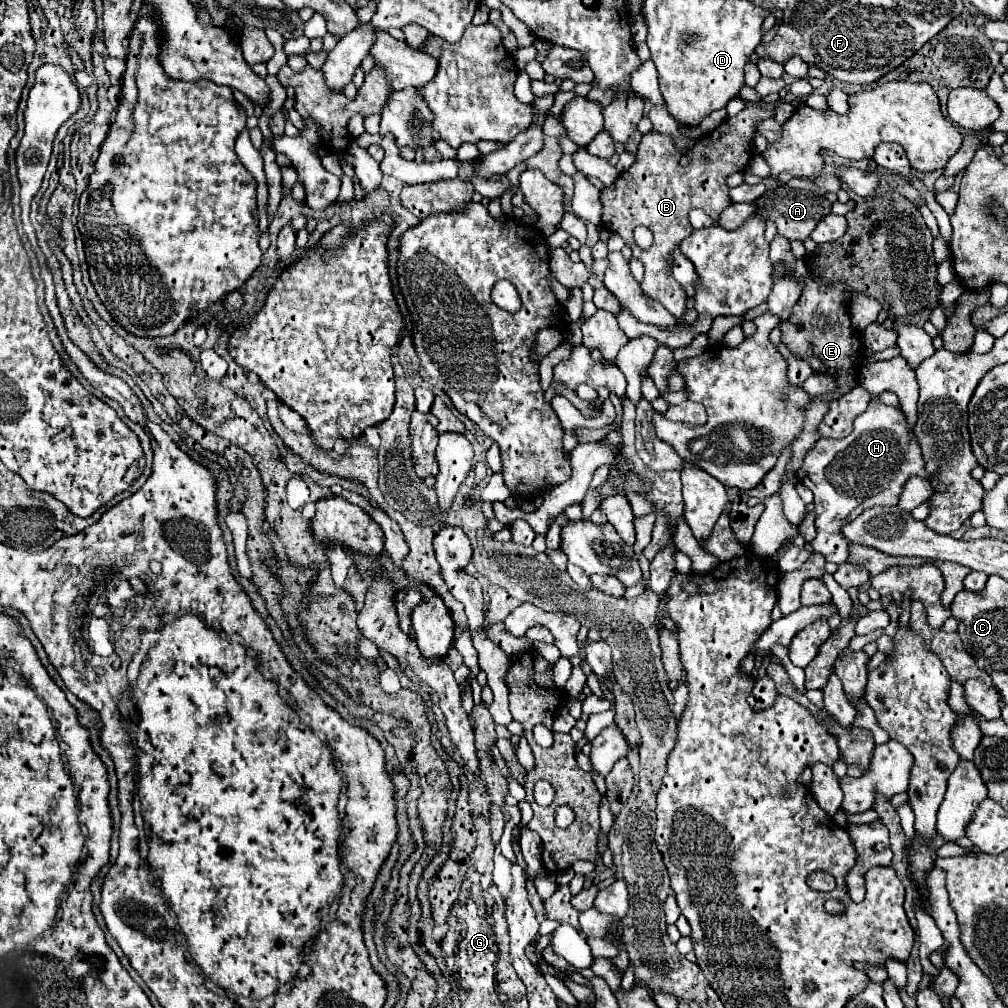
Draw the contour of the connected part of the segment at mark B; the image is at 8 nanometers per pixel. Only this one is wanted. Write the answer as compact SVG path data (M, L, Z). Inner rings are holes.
M748 105L736 117L726 119L712 133L708 133L706 137L698 139L688 151L680 151L674 145L674 139L670 135L664 135L664 133L646 133L642 137L642 141L640 141L640 147L638 147L638 161L628 171L624 171L624 173L618 175L618 179L614 181L614 187L602 189L600 201L602 201L602 223L604 223L604 227L610 229L612 233L618 233L626 241L626 245L632 249L632 257L638 259L644 265L644 279L640 283L644 295L650 297L650 299L654 299L654 301L660 301L676 317L676 323L678 325L686 325L682 321L682 315L686 313L686 291L668 273L668 269L672 265L672 251L682 243L684 237L688 237L692 233L692 225L688 221L688 213L692 209L702 209L706 215L710 215L716 221L720 217L720 213L724 209L728 209L728 205L732 203L732 199L728 195L730 193L730 187L726 185L726 179L728 179L728 175L732 175L736 171L744 171L746 163L752 157L752 143L750 141L752 141L752 137L756 133L756 127L758 127L760 121L764 121L764 119L768 119L772 115L774 113L770 109L764 109L764 107L758 107L758 105ZM684 155L690 159L686 165L680 163ZM702 155L708 155L710 161L708 163L702 163ZM638 225L644 225L644 227L648 227L654 233L654 245L650 249L640 249L634 243L632 231Z

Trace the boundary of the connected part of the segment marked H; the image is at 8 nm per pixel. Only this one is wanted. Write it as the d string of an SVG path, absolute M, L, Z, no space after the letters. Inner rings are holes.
M874 397L868 409L854 419L854 431L848 437L816 441L796 473L796 479L814 493L818 535L810 543L812 551L836 565L844 563L850 555L850 541L844 537L842 527L854 521L864 509L896 505L904 483L914 475L928 479L920 447L916 445L916 437L908 433L904 413L882 405L880 399Z

